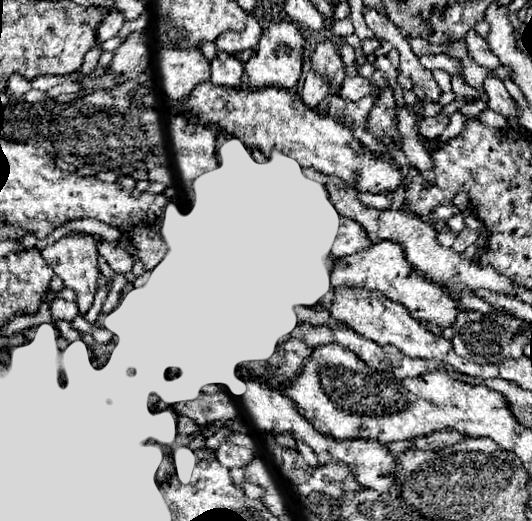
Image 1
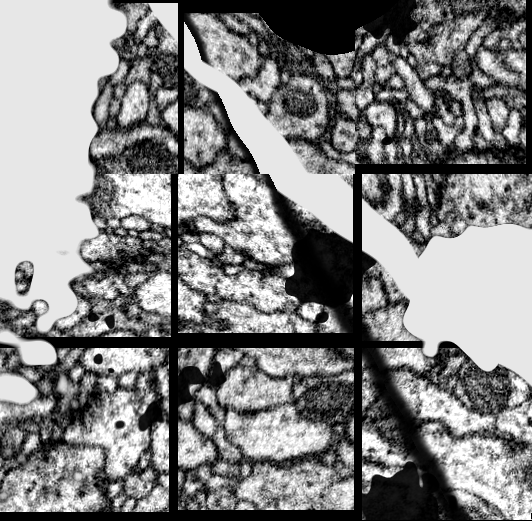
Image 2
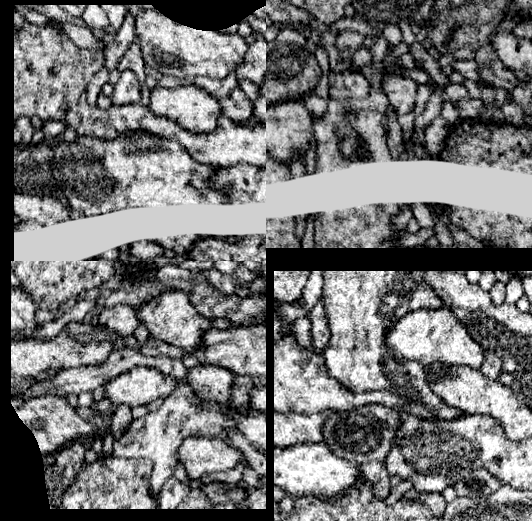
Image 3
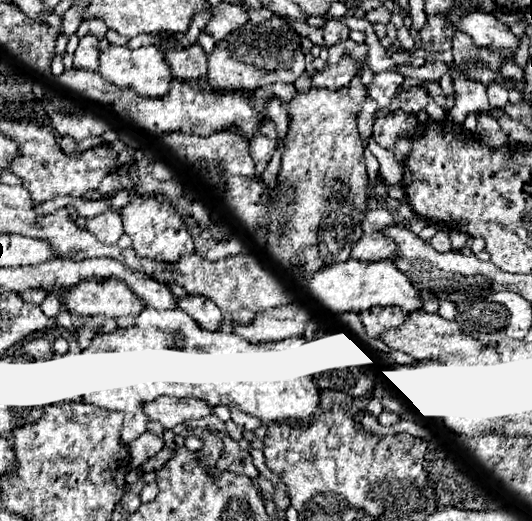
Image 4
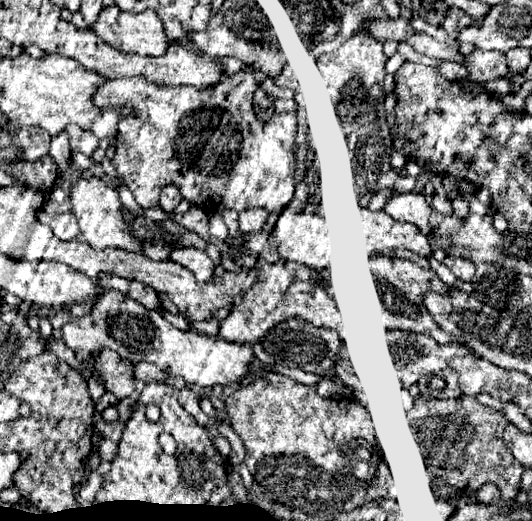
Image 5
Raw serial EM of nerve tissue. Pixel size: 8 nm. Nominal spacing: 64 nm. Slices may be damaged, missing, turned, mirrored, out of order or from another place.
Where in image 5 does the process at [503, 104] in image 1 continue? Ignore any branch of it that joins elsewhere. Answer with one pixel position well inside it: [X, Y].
[519, 60]

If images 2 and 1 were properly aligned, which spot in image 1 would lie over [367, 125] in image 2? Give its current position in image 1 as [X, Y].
[353, 97]

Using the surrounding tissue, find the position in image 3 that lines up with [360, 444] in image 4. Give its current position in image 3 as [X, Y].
[389, 505]

